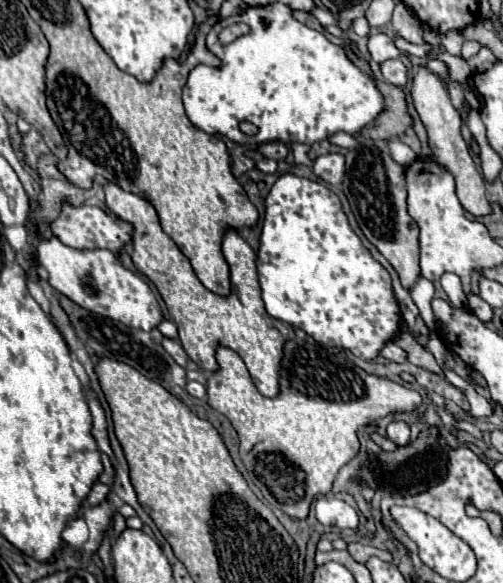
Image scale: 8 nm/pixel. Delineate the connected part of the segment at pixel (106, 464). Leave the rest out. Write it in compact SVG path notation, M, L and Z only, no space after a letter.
M104 453L101 454L101 460L103 464L103 472L99 476L98 480L111 487L115 478L114 466L108 456Z

